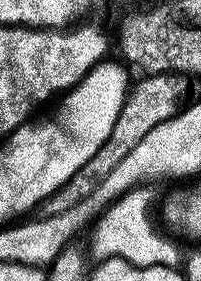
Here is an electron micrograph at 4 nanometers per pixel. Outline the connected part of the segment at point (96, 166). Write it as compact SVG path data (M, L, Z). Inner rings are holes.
M152 74L139 79L135 86L133 83L129 87L126 102L120 108L120 116L116 116L116 124L112 124L108 140L104 140L104 144L96 148L96 156L91 156L84 168L76 171L55 194L44 199L38 210L39 217L51 218L80 204L101 184L104 176L108 176L108 172L112 172L112 168L116 168L116 164L120 164L120 160L124 160L124 156L128 156L128 152L132 152L132 148L136 148L136 144L140 144L140 140L144 140L144 136L148 136L152 128L156 128L156 124L179 112L178 97L182 94L182 86L178 83L181 82L179 75Z

